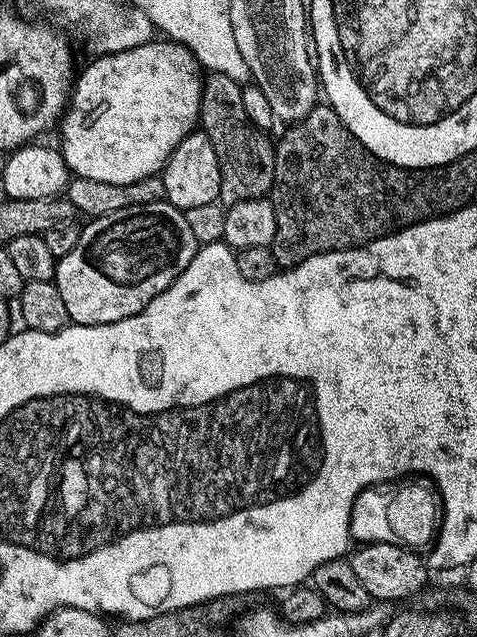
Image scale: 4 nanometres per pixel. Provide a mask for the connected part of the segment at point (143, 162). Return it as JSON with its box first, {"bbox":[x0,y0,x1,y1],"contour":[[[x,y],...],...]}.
{"bbox":[61,39,205,183],"contour":[[[154,39],[131,50],[96,56],[80,79],[78,76],[77,86],[61,118],[61,152],[74,176],[98,179],[101,183],[137,183],[156,176],[172,151],[200,124],[205,80],[205,73],[199,70],[200,58],[182,41],[162,40]]]}

